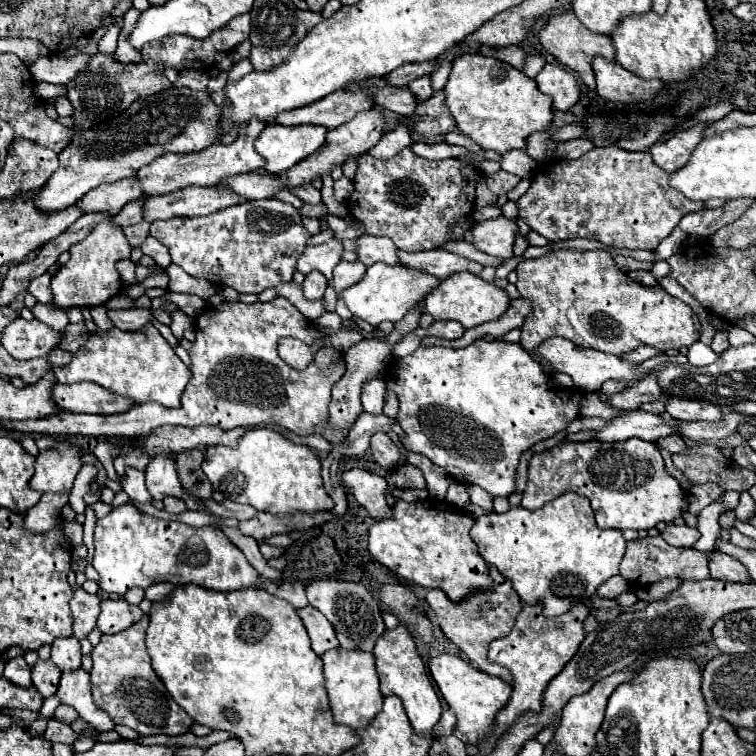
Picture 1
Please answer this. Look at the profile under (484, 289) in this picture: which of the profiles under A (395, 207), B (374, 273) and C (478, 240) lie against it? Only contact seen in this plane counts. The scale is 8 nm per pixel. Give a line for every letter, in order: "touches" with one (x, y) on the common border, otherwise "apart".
A: apart
B: touches (431, 291)
C: apart

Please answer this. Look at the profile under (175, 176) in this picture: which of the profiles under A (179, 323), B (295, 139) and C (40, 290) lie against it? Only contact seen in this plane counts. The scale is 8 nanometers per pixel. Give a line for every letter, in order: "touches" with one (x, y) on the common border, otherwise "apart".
A: apart
B: touches (256, 150)
C: apart

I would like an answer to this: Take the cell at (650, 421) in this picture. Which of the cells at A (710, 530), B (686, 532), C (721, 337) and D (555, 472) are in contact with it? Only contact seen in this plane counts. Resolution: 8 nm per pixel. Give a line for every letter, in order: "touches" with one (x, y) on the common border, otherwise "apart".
A: apart
B: apart
C: apart
D: touches (624, 440)

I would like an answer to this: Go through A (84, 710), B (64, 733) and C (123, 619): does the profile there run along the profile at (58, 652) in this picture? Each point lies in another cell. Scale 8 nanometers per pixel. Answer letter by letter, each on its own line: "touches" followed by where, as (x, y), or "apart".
A: touches (71, 670)
B: apart
C: apart

